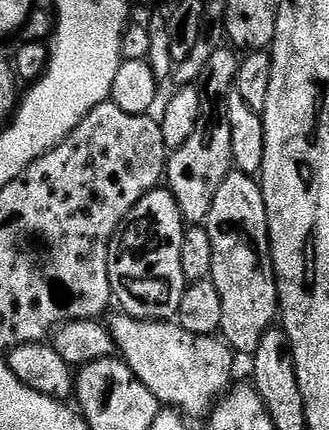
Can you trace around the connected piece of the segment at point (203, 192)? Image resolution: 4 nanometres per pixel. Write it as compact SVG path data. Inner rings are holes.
M221 48L214 52L214 56L210 56L210 64L206 64L202 79L202 94L207 100L200 103L198 128L194 128L194 136L190 136L190 140L186 140L186 144L182 144L182 148L171 151L166 167L166 186L172 191L185 223L207 223L208 213L214 204L214 192L218 192L218 188L222 188L222 180L226 180L226 176L234 169L230 152L230 120L224 101L229 94L233 93L240 64L241 59L238 57L237 51L232 48Z

